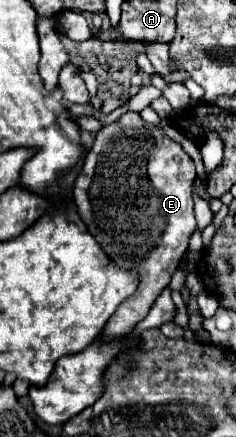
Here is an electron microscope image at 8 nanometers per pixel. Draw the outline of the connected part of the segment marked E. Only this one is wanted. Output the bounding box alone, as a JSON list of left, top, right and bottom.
[73,112,197,338]

